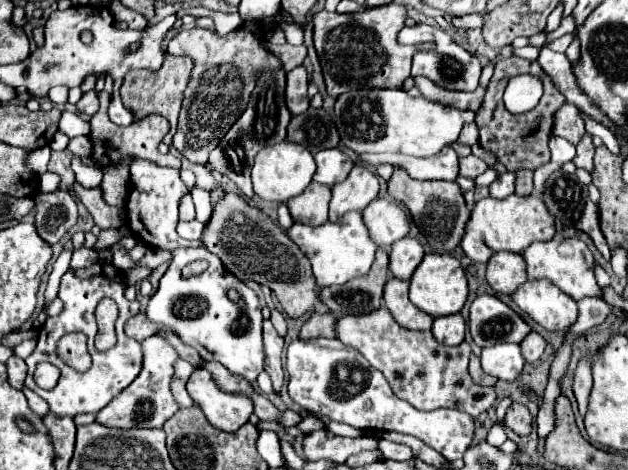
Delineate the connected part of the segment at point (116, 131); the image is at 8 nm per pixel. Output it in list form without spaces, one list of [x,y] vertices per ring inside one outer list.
[[[100,91],[98,93],[98,99],[100,99],[100,109],[98,113],[90,119],[90,143],[92,143],[92,157],[94,161],[98,161],[100,167],[110,167],[110,165],[118,165],[120,161],[124,159],[150,159],[158,165],[166,165],[166,167],[180,167],[180,159],[176,159],[174,155],[162,155],[158,151],[158,145],[160,141],[164,139],[164,135],[168,133],[170,125],[164,117],[160,115],[148,115],[148,117],[142,117],[140,121],[128,125],[128,127],[120,127],[120,125],[114,125],[110,119],[108,119],[108,103],[110,103],[110,95],[106,91]]]

